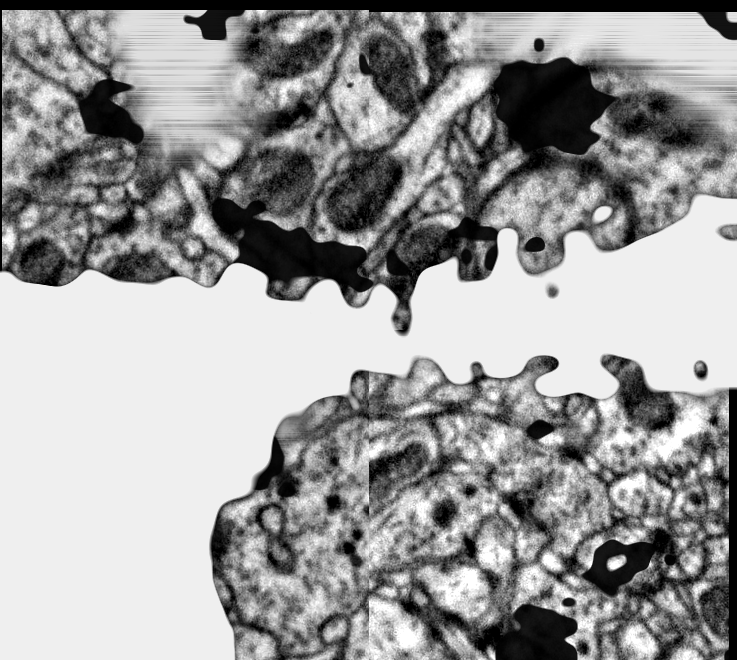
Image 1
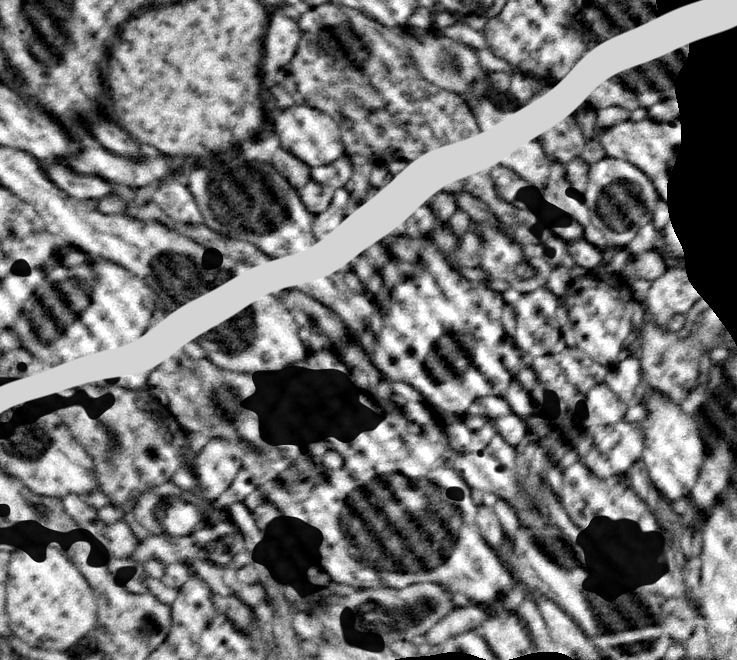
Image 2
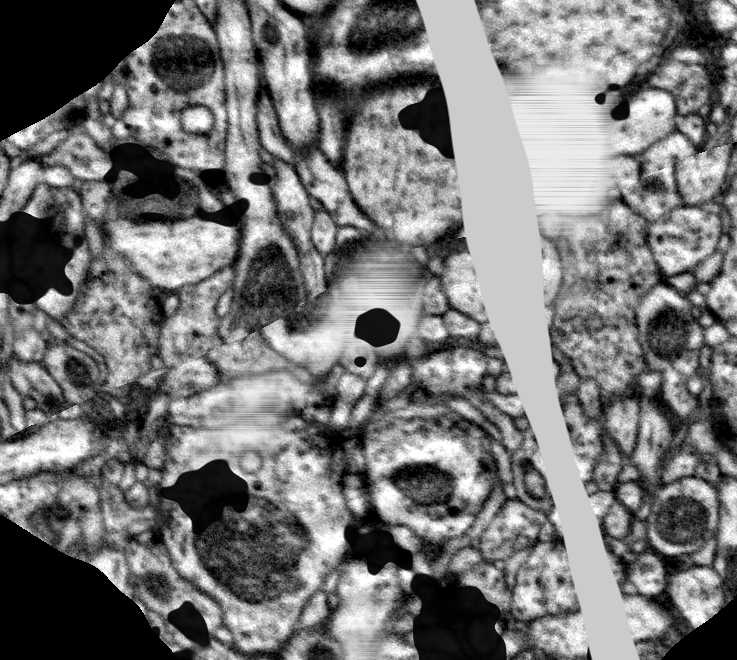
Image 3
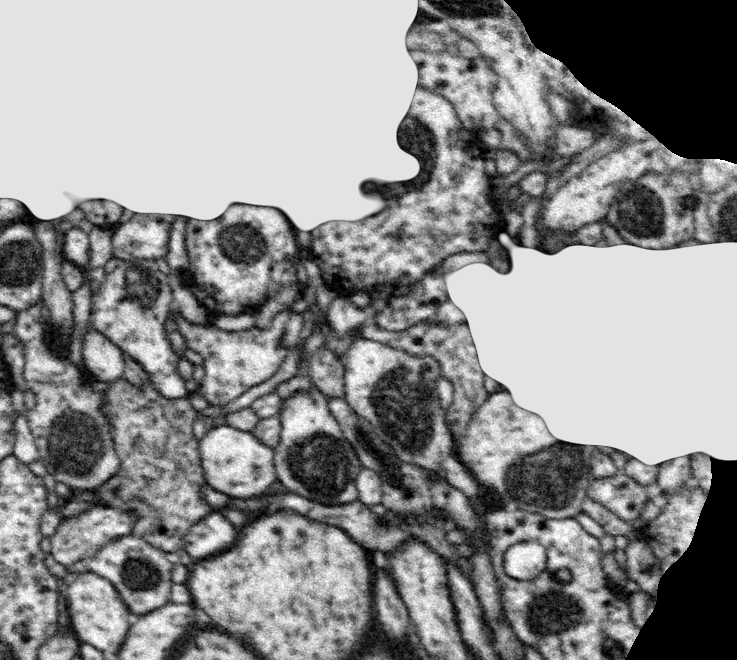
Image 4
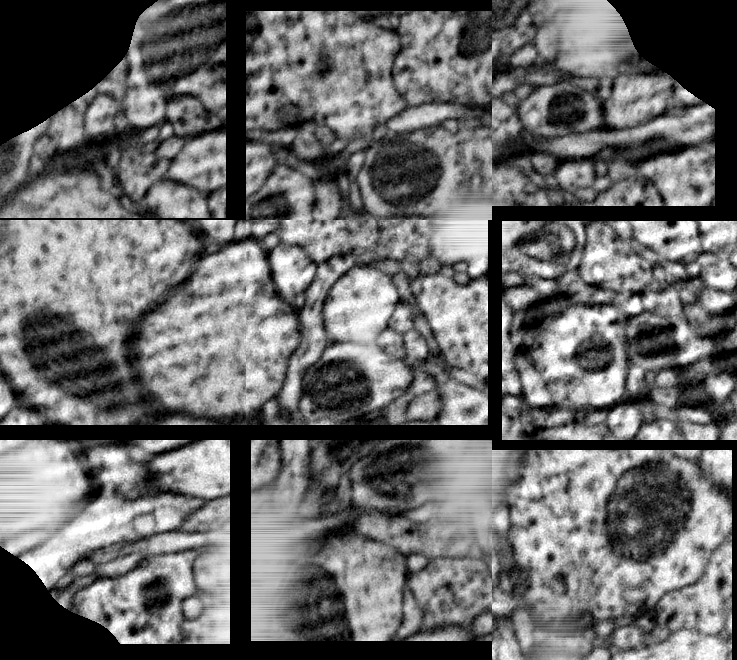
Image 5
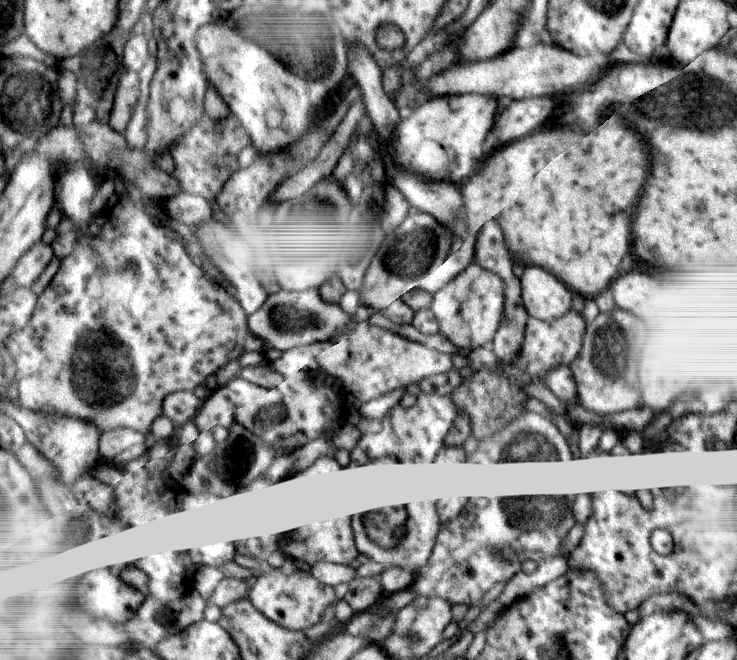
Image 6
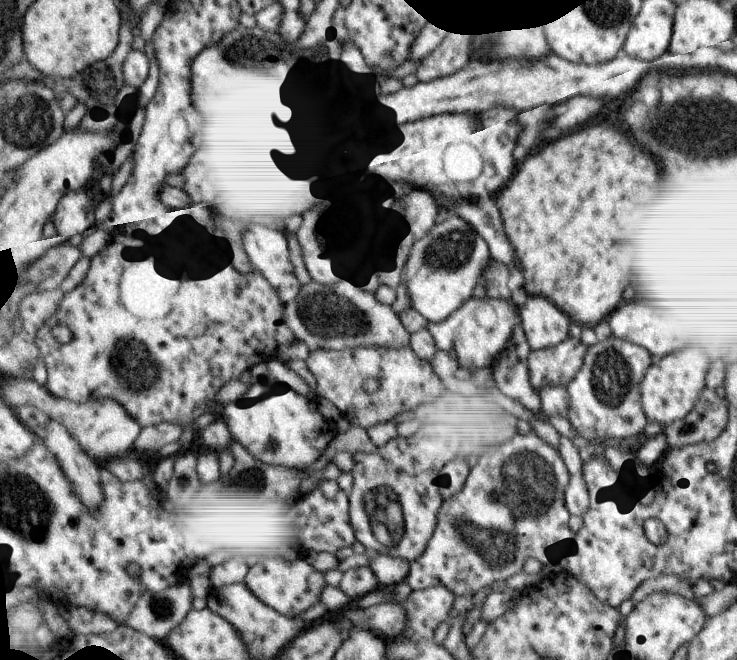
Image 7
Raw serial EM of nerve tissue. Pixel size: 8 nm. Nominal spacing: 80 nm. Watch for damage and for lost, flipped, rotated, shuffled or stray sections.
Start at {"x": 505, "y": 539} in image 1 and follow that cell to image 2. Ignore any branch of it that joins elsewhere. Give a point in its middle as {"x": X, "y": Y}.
{"x": 616, "y": 447}

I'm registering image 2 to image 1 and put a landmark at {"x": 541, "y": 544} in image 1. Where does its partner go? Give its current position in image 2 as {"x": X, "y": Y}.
{"x": 610, "y": 397}

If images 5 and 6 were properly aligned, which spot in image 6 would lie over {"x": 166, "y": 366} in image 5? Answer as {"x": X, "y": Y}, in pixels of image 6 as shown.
{"x": 597, "y": 148}

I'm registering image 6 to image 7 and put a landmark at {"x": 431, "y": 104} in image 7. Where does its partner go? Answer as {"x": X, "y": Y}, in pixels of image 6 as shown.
{"x": 429, "y": 89}

